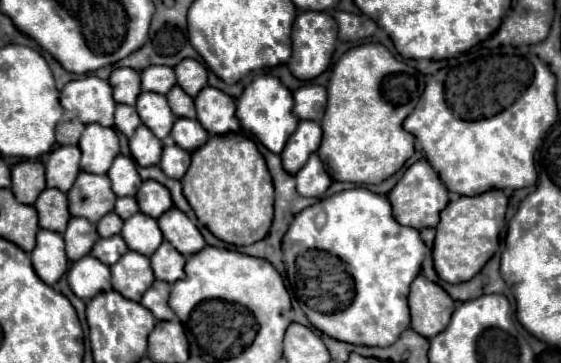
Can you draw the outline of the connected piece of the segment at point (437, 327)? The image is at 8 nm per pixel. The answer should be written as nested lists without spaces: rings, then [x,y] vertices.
[[[419,274],[411,284],[409,310],[411,328],[425,338],[433,338],[447,328],[455,304],[441,286]]]

